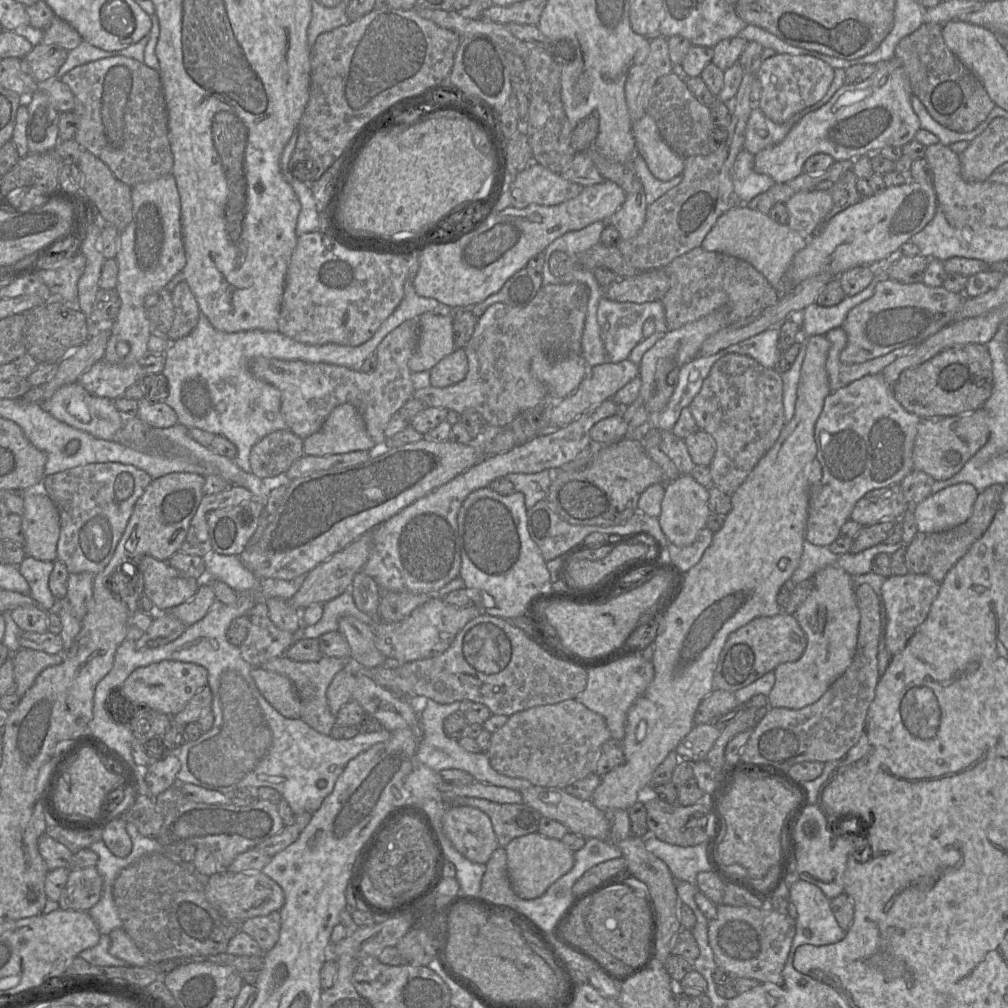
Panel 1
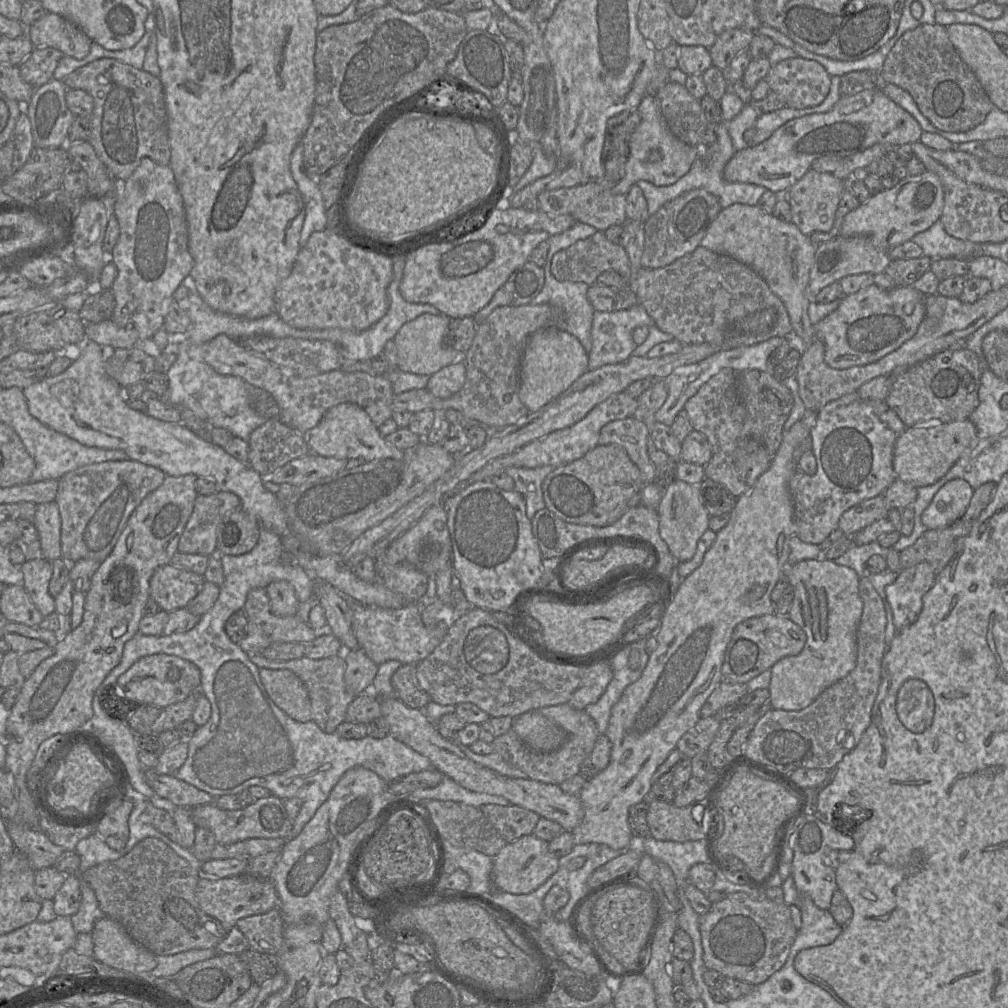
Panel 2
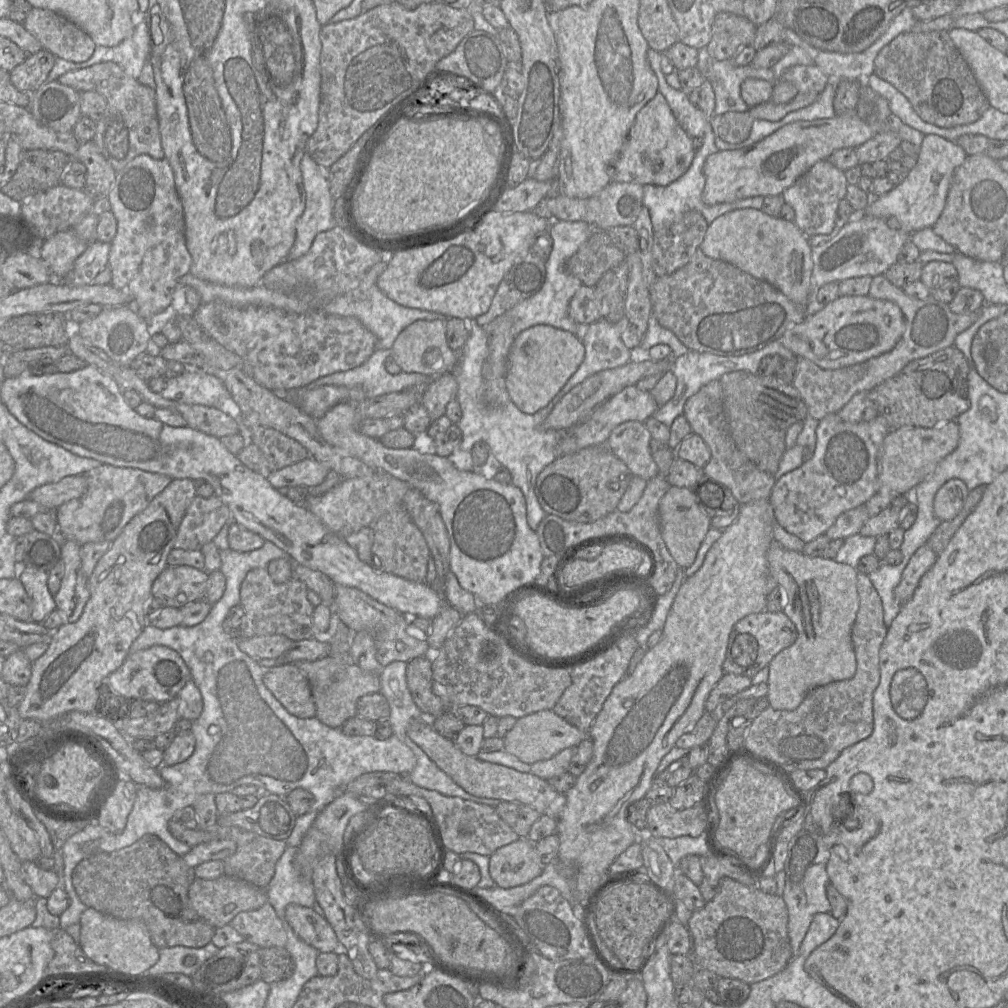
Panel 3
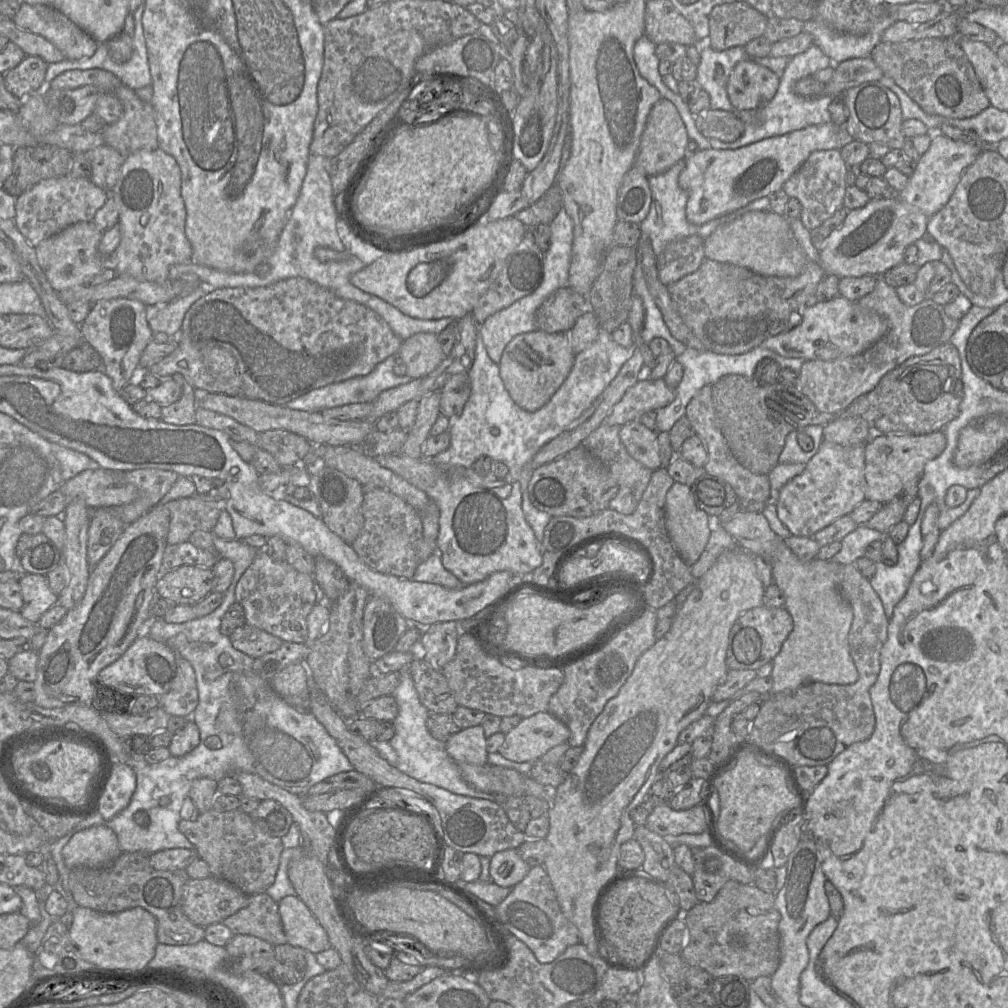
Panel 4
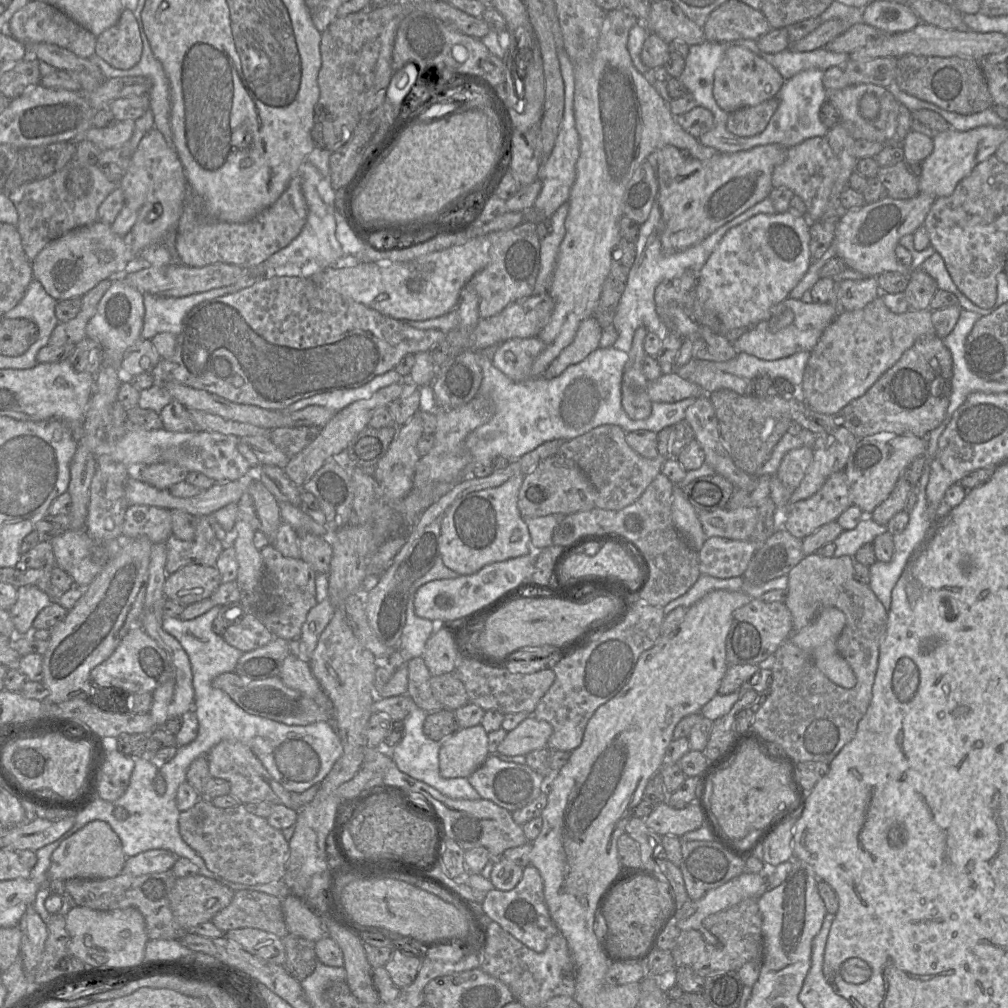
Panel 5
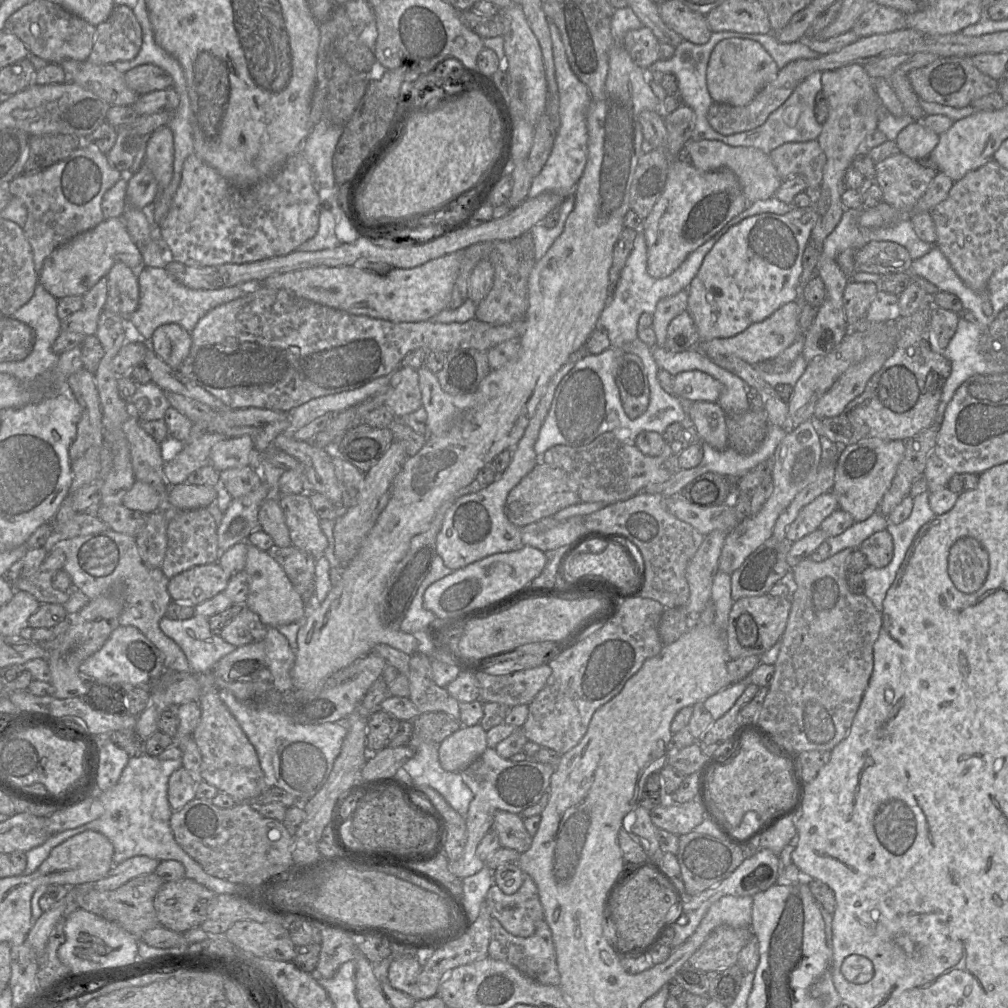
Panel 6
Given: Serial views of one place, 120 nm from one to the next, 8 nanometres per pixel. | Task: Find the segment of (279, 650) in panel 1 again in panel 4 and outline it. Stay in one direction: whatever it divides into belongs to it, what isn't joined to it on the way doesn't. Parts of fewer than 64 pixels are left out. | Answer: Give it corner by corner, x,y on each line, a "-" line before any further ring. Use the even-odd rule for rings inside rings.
265,550
257,553
235,587
235,602
243,607
245,622
284,642
307,642
307,617
315,602
313,575
304,574
285,561
273,560

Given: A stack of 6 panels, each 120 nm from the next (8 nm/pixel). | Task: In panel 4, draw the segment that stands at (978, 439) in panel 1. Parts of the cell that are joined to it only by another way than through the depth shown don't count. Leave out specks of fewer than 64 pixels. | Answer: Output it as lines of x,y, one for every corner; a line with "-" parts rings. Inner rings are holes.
942,430
929,434
875,433
865,444
865,500
886,504
910,482
919,481
926,463
938,457
946,447

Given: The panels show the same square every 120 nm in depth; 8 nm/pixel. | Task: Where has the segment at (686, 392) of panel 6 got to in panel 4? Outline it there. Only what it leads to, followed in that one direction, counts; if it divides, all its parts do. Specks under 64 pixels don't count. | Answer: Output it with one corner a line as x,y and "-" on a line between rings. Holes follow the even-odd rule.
664,379
638,381
612,408
602,424
623,426
637,421
648,411
657,411
671,404
676,396
675,389
667,386

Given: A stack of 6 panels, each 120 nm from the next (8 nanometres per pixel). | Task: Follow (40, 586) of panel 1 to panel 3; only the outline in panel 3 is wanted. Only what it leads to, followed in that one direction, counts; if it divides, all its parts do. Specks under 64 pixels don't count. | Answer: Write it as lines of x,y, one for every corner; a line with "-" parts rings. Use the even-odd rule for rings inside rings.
21,567
17,578
23,584
31,601
31,620
42,623
56,610
54,596
48,589
49,572

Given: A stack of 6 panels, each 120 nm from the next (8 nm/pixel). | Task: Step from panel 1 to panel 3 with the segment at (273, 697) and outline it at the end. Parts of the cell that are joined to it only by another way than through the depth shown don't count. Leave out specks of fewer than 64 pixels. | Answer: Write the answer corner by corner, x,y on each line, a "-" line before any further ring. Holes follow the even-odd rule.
295,664
265,669
263,683
290,714
300,719
316,716
309,681

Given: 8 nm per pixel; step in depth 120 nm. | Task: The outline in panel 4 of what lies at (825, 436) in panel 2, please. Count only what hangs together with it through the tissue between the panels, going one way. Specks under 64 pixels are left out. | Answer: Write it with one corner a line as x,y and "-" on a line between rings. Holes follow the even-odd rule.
822,441
801,474
780,490
777,515
793,536
813,537
865,500
865,444
844,447

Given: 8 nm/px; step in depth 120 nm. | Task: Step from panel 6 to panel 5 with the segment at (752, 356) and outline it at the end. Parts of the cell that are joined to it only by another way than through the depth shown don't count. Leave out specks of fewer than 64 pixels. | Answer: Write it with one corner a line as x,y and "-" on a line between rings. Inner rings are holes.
786,298
771,309
771,317
777,317
786,310
792,311
793,321
785,328
772,332
769,323
761,321
755,326
748,328
736,340
732,342
736,351
755,356
762,360
777,360
787,358
798,352
811,352
817,345
825,329
834,321
839,313
835,304
806,303
795,298

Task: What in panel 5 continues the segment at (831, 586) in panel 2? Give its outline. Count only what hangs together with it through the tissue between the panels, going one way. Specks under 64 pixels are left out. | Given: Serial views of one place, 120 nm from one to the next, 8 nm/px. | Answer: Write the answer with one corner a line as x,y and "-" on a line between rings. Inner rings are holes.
743,507
736,510
722,508
715,511
698,511
698,518
707,538
746,541
753,537
758,510
756,507
-
824,607
809,625
799,631
793,631
790,640
811,656
817,668
827,678
841,687
850,689
855,686
857,680
852,668
837,650
837,640
845,623
846,617
842,611
834,607

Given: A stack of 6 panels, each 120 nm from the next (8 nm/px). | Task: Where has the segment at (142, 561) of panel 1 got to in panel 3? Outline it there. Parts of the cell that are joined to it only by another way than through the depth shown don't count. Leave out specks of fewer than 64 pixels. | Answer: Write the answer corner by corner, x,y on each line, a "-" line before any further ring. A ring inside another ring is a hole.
188,565
167,566
152,584
153,598
162,602
164,606
181,609
185,605
203,599
208,586
209,573

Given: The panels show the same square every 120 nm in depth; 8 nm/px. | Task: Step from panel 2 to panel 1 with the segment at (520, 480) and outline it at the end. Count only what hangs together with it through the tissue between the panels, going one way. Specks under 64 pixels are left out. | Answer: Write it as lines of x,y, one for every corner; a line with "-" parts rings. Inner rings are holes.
546,469
534,474
511,473
504,478
514,485
516,492
523,493
528,510
546,499
555,471
557,470

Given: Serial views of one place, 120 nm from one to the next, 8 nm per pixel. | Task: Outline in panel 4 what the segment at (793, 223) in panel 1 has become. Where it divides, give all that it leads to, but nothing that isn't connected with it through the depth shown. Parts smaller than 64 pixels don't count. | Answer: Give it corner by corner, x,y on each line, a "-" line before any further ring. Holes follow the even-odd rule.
816,150
783,184
782,189
789,198
799,200
802,206
799,219
809,231
819,227
843,206
848,169
849,167
842,159
840,150

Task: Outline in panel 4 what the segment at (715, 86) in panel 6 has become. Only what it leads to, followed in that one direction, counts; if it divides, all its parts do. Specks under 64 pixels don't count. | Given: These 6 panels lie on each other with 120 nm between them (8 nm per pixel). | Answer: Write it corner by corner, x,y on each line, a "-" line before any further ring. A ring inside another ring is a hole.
753,59
740,61
727,82
727,94
738,110
755,110
772,100
779,87
780,77

